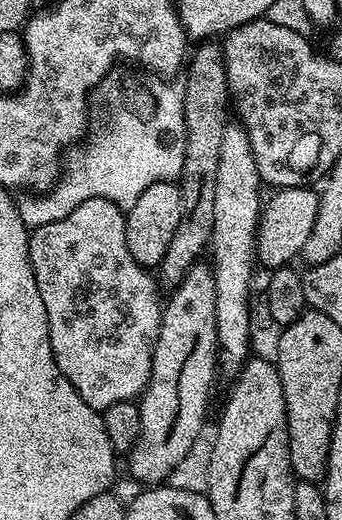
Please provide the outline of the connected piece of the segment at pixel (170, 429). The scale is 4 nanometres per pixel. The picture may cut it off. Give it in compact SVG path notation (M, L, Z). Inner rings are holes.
M198 263L187 271L182 281L176 282L174 291L161 310L161 330L153 352L153 370L149 386L139 398L141 406L141 434L127 454L128 472L149 487L168 482L181 465L181 460L193 449L201 428L205 425L205 412L209 409L209 392L213 389L213 372L219 369L217 328L215 327L215 279L212 268Z

